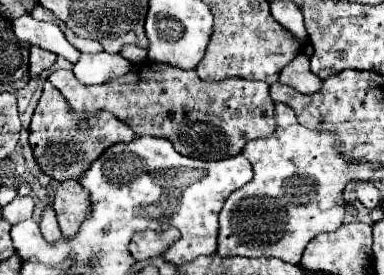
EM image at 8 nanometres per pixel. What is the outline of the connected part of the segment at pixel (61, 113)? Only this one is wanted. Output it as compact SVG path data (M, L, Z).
M46 83L38 107L32 115L30 145L34 149L34 157L40 163L42 171L46 171L50 177L54 177L60 183L66 179L76 179L76 175L80 175L80 171L84 171L84 167L88 167L106 147L120 141L132 141L136 137L134 131L124 121L112 117L110 113L100 113L94 123L90 121L68 123L68 113L70 109L62 93L50 83Z

